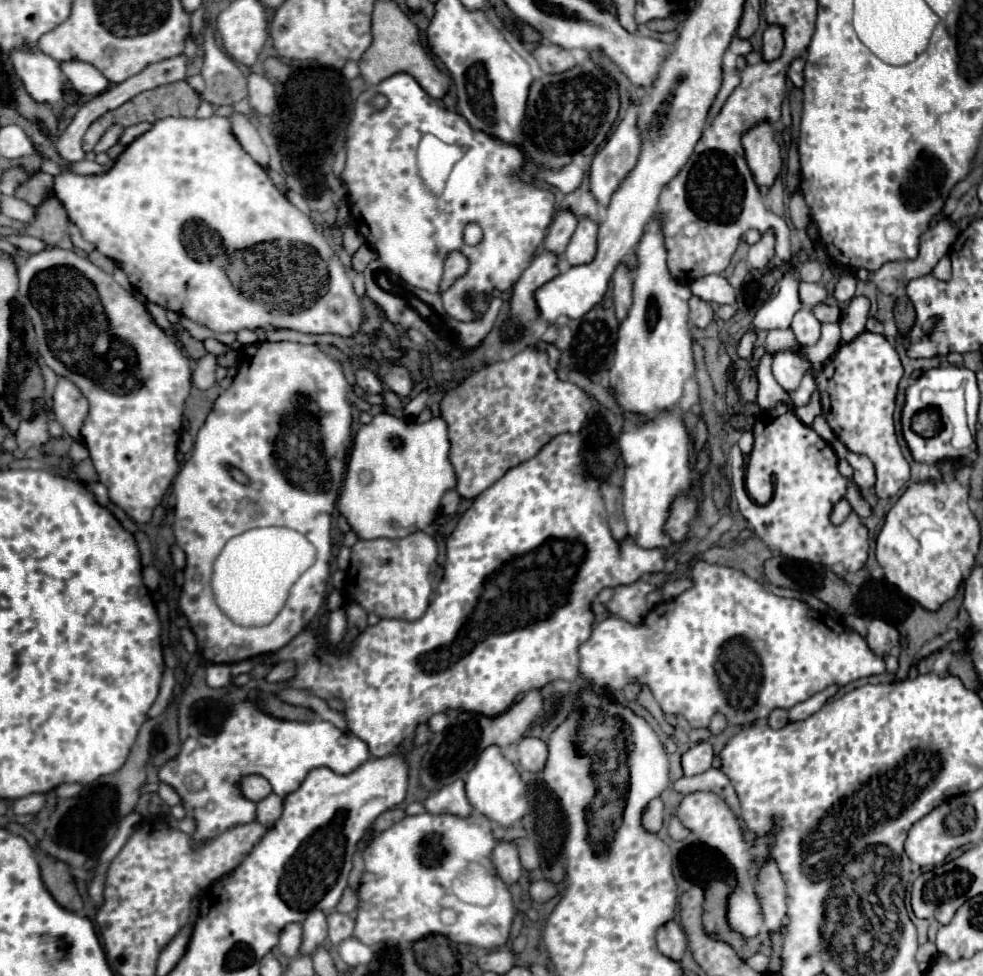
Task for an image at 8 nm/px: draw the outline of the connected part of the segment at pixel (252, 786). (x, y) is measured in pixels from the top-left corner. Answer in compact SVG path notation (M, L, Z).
M251 774L251 776L241 780L241 792L243 792L245 798L249 798L253 802L259 802L259 800L267 798L273 792L273 788L271 788L271 784L263 776Z

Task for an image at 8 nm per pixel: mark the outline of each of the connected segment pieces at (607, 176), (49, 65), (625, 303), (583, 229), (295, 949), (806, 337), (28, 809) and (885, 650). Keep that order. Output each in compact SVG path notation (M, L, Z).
M631 104L627 108L625 118L617 124L617 128L613 130L613 134L609 134L609 138L605 140L603 148L595 154L593 162L591 162L591 172L589 172L589 184L591 184L591 194L595 196L595 200L601 206L609 206L611 194L619 188L619 184L627 178L627 174L635 168L637 158L641 154L641 134L637 128L637 112L639 106Z
M19 50L11 52L13 68L17 76L21 78L23 86L31 94L35 102L51 104L55 106L57 112L65 110L65 92L63 86L67 82L65 74L59 68L59 62L53 60L51 56L35 50L31 54L23 54Z
M621 262L613 274L613 302L617 318L623 320L631 306L631 270Z
M581 218L565 250L565 260L571 266L589 264L595 258L595 252L597 252L597 224L589 218Z
M297 922L287 924L287 926L283 928L283 932L281 932L279 950L281 950L287 958L293 958L295 954L299 954L301 942L303 942L303 928L301 928L301 924L297 924Z
M801 308L793 316L793 332L795 332L799 344L819 342L819 338L821 338L821 322L813 316L811 310Z
M31 794L25 798L19 798L13 802L13 812L17 812L17 816L27 816L27 814L37 814L45 804L43 794Z
M871 620L867 630L867 644L873 654L887 658L891 648L899 644L899 632L883 620Z

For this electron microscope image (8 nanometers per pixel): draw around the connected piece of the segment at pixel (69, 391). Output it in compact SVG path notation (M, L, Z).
M59 376L55 384L53 410L63 430L69 436L79 438L79 426L83 424L83 418L87 416L87 398L71 380L63 376Z

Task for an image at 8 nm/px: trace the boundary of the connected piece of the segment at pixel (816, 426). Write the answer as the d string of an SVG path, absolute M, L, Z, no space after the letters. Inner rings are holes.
M815 418L815 422L813 422L811 428L813 428L813 430L815 430L815 432L828 443L833 442L836 438L835 433L830 428L825 418Z

